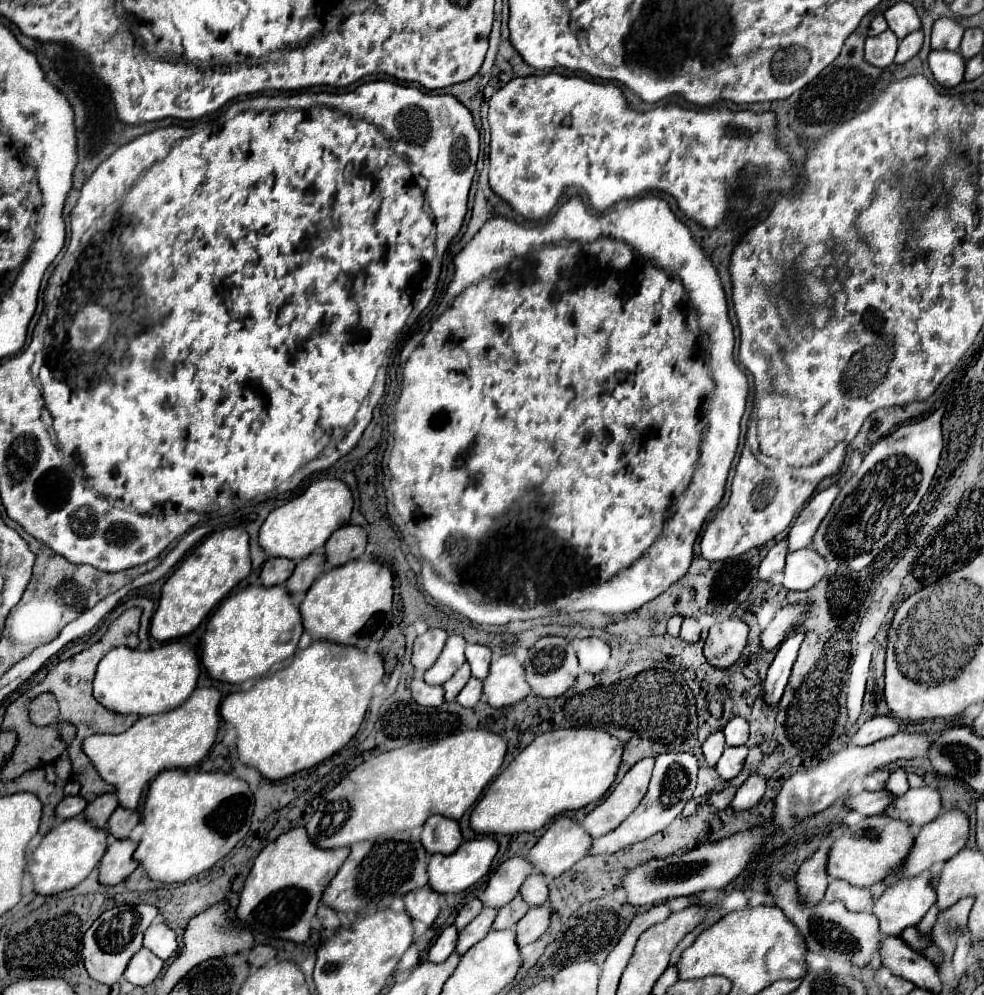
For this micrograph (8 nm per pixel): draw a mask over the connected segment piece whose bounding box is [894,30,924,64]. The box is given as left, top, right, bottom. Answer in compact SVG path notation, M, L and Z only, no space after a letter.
M922 30L912 32L912 34L908 34L904 40L900 40L900 48L898 48L898 54L896 54L894 64L904 64L904 62L908 62L910 58L914 58L914 56L920 52L922 42L924 42L924 32L922 32Z

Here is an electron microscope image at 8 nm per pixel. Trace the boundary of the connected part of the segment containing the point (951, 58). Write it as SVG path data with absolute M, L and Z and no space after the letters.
M932 50L928 62L930 62L930 70L940 86L954 88L964 80L964 62L966 60L960 56L960 52Z

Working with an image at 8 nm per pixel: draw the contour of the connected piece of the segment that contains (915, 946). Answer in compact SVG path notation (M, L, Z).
M912 926L912 928L908 928L908 930L902 930L900 938L902 938L902 940L904 940L912 950L916 950L916 952L922 952L926 946L930 946L930 944L932 944L930 934L928 934L928 936L922 936L914 926Z

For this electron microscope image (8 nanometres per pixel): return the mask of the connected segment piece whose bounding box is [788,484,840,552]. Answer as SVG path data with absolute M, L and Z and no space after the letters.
M834 484L834 486L818 492L806 504L806 508L802 508L796 524L792 526L792 530L788 534L788 548L790 548L790 552L800 550L800 548L808 548L812 544L812 538L814 538L820 522L828 514L832 502L836 500L838 492L840 492L840 488Z

